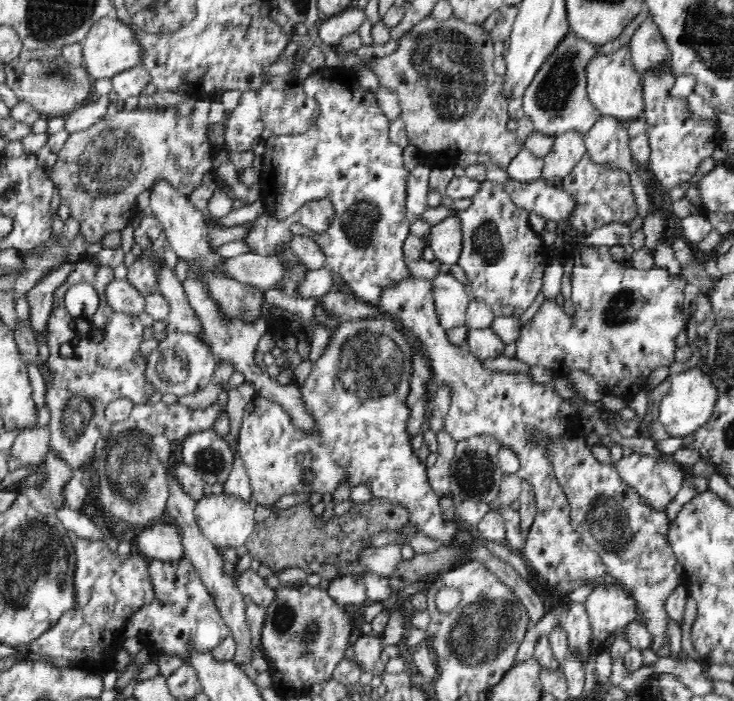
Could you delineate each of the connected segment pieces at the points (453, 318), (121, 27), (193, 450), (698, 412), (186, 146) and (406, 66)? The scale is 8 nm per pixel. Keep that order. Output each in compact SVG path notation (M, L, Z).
M446 271L432 278L432 296L439 323L445 328L464 326L469 296L452 273Z
M114 16L96 21L87 37L81 42L83 66L87 73L92 78L100 80L100 78L112 78L120 72L142 64L143 52L146 48L139 44L141 34L141 31L136 26L132 26L130 22L118 20Z
M206 429L188 435L180 444L182 445L182 462L194 469L204 482L208 484L226 482L235 459L235 454L232 453L226 438L222 439L214 429Z
M693 367L680 371L670 375L670 388L662 398L657 420L665 426L670 437L688 436L710 420L717 400L718 392L705 370Z
M194 102L196 110L192 120L180 116L174 108L167 110L135 109L132 112L120 110L106 114L86 131L69 134L68 140L58 154L57 161L47 170L48 177L60 191L61 198L68 201L70 214L79 222L82 240L86 244L100 242L110 232L121 232L137 213L136 197L164 180L180 194L187 196L194 192L206 172L212 168L210 146L208 146L210 102Z
M430 16L426 17L413 26L399 40L397 48L391 53L394 58L374 58L374 64L380 64L376 76L379 82L386 87L394 89L398 96L401 107L401 118L406 124L406 133L410 144L420 146L422 150L456 150L456 152L472 152L472 154L486 154L488 161L493 165L507 171L510 162L523 150L524 145L519 142L514 131L508 130L508 106L509 100L505 100L505 96L500 96L502 76L494 71L494 43L495 40L484 32L482 25L468 24L459 18L452 16L448 21L434 19Z

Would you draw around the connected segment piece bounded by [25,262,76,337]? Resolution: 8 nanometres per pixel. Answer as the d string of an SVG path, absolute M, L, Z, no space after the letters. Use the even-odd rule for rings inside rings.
M62 263L57 269L43 276L39 282L26 292L26 298L29 302L31 317L31 328L33 328L34 337L37 332L45 332L47 328L48 316L52 312L52 300L54 291L66 278L68 274L76 268L76 263Z

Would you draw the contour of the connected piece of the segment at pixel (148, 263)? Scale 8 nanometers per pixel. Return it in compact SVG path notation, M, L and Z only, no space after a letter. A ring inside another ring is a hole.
M163 250L156 253L144 251L143 254L127 268L127 281L145 297L157 292L157 268L164 261Z

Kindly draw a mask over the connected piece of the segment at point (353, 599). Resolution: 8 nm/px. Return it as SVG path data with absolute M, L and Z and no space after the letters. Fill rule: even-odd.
M335 574L327 589L328 595L342 606L364 607L369 603L367 589L358 576Z

